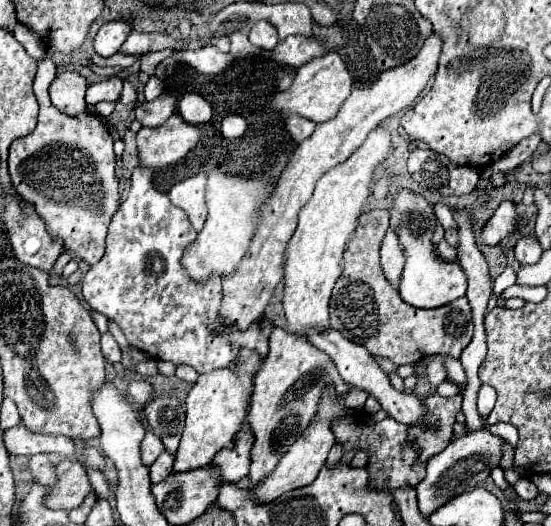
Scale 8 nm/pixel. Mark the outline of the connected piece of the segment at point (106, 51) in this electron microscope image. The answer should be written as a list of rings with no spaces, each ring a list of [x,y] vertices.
[[[114,19],[114,21],[104,23],[94,37],[96,53],[100,57],[112,57],[120,49],[120,45],[126,41],[130,31],[132,31],[132,27],[128,23],[124,23],[122,19]]]

